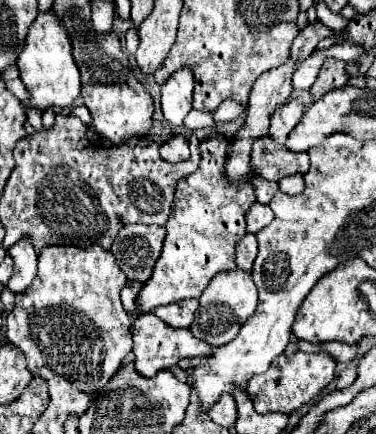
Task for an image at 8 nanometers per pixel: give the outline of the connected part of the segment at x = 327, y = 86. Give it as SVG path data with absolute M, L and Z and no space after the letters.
M324 59L316 83L310 87L310 97L312 101L318 101L324 93L332 89L340 89L348 83L348 75L344 71L344 61L338 59Z

